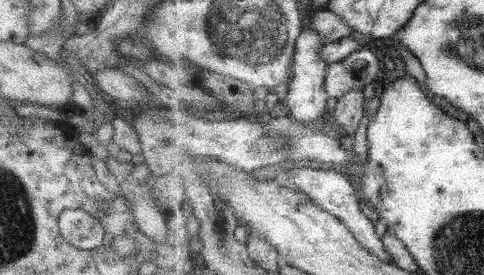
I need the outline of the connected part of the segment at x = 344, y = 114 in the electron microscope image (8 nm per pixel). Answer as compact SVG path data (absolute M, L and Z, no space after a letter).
M353 90L343 96L335 109L334 124L346 129L348 135L357 135L361 123L365 121L365 111L367 111L367 99L365 93Z

